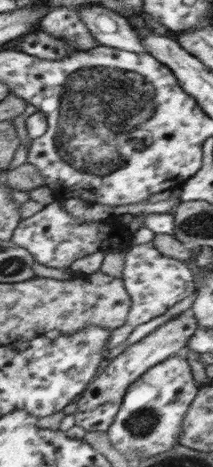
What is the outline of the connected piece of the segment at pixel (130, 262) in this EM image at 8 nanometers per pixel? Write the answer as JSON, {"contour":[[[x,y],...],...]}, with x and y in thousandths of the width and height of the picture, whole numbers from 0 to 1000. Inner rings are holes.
{"contour":[[[559,490],[549,499],[577,510],[577,531],[559,531],[559,535],[577,535],[587,542],[563,595],[587,606],[592,625],[610,632],[615,660],[592,692],[521,711],[498,737],[507,752],[573,734],[643,694],[671,694],[728,677],[756,677],[765,668],[784,668],[775,655],[812,655],[822,647],[859,642],[869,634],[887,634],[906,625],[906,591],[897,591],[887,574],[859,561],[840,561],[831,550],[756,544],[714,518],[634,525],[620,520],[624,501],[587,493]]]}

